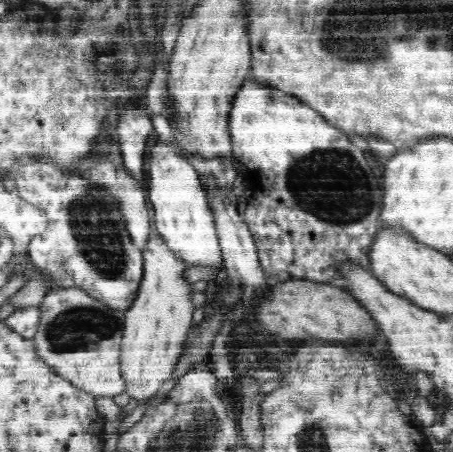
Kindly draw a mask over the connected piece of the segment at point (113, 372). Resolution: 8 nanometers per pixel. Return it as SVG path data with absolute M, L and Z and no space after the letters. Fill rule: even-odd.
M81 288L49 291L39 306L40 322L32 340L40 360L76 388L97 397L115 397L126 392L119 358L124 330L124 311L111 309Z

